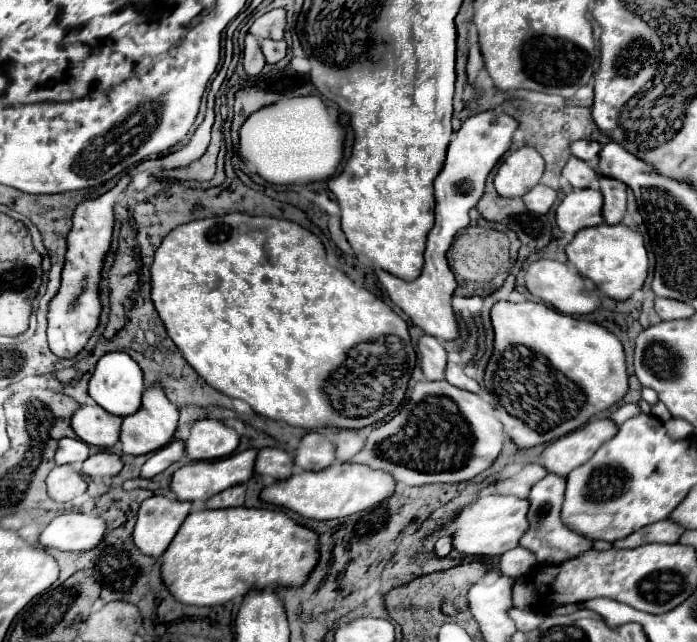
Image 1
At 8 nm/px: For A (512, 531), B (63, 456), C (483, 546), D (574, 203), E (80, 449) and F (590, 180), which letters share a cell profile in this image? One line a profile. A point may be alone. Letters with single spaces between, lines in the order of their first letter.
A C
B E
D
F

